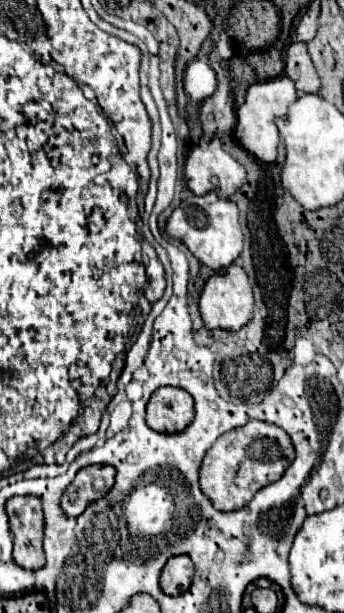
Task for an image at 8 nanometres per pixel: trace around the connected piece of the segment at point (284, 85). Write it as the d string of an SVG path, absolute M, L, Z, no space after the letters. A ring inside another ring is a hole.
M278 76L278 78L266 80L266 82L254 82L248 88L244 104L236 110L234 136L260 162L272 164L276 160L276 148L278 148L278 142L280 142L280 134L278 134L278 128L274 124L274 118L280 116L280 114L286 114L288 112L288 106L296 98L298 98L298 94L296 94L294 82L288 76Z

